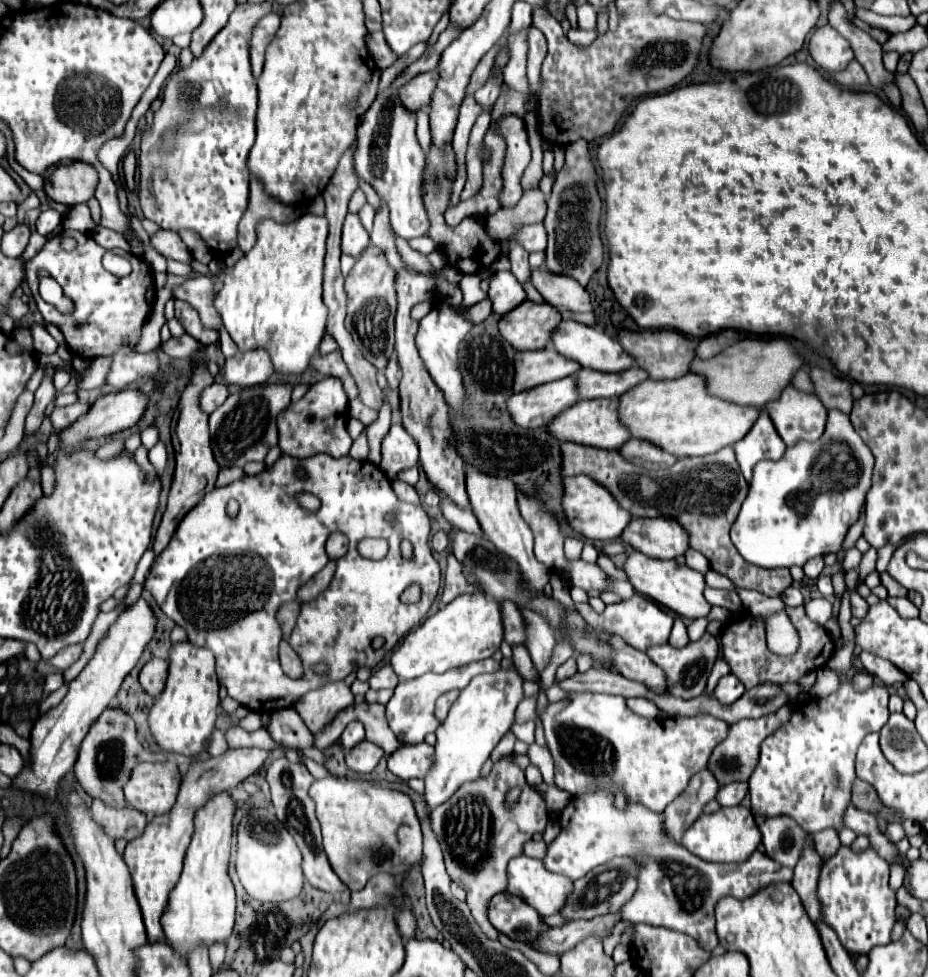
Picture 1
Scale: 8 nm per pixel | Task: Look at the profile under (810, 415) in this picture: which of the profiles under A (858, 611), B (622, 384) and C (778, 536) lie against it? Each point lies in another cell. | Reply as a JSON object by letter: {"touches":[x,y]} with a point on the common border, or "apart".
{"A":"apart","B":"apart","C":{"touches":[818,438]}}

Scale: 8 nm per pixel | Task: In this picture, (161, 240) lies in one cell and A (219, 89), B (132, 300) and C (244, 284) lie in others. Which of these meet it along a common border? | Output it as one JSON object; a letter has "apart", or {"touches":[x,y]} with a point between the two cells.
{"A":{"touches":[170,230]},"B":"apart","C":"apart"}

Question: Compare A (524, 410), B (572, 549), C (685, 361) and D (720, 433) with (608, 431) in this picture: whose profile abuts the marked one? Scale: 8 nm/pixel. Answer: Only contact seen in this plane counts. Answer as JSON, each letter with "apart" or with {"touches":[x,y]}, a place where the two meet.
{"A":{"touches":[564,410]},"B":"apart","C":"apart","D":{"touches":[622,419]}}

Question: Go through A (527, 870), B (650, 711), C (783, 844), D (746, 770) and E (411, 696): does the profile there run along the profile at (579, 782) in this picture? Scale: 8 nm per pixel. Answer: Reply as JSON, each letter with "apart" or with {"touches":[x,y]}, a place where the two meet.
{"A":"apart","B":{"touches":[638,714]},"C":"apart","D":{"touches":[716,746]},"E":"apart"}

